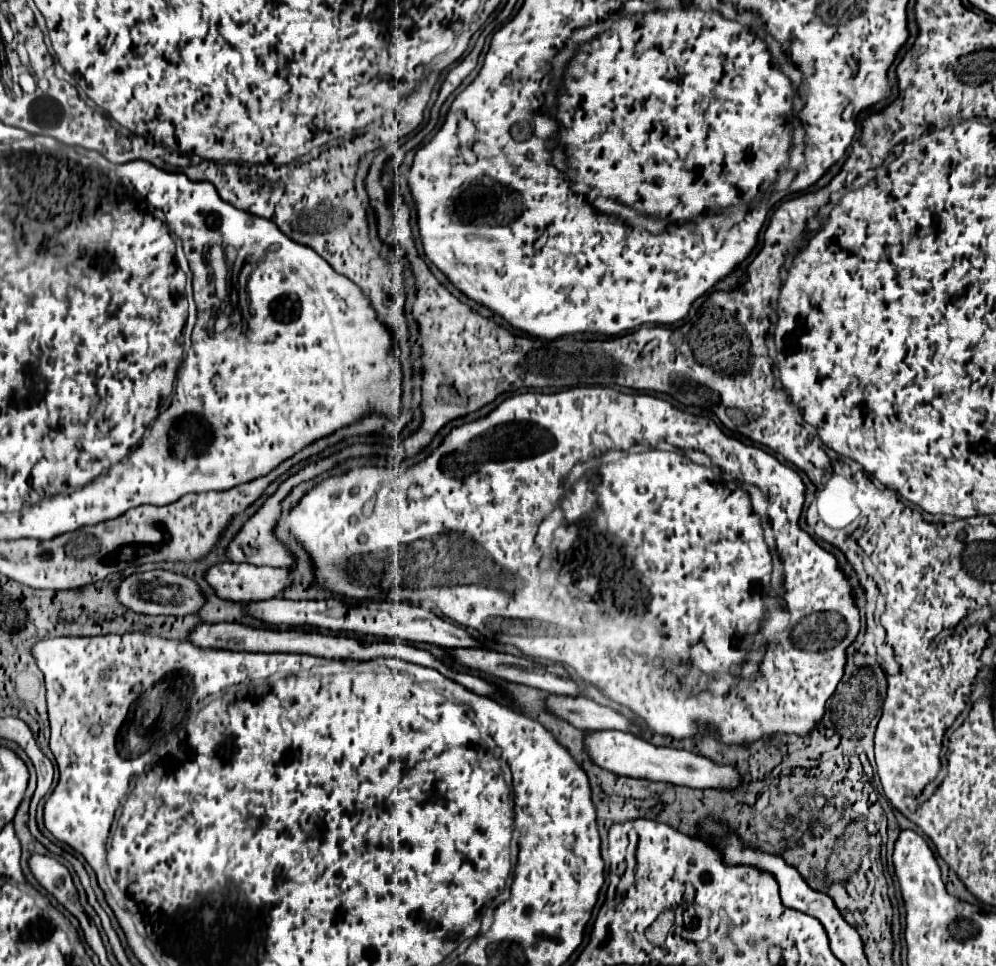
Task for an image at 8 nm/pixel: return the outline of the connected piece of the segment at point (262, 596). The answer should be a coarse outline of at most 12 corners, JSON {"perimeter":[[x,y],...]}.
{"perimeter":[[223,562],[207,582],[225,600],[279,598],[287,568]]}

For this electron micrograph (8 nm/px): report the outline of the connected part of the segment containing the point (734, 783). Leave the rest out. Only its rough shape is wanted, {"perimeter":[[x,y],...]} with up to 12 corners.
{"perimeter":[[617,730],[589,732],[591,760],[621,776],[737,790],[735,766]]}

